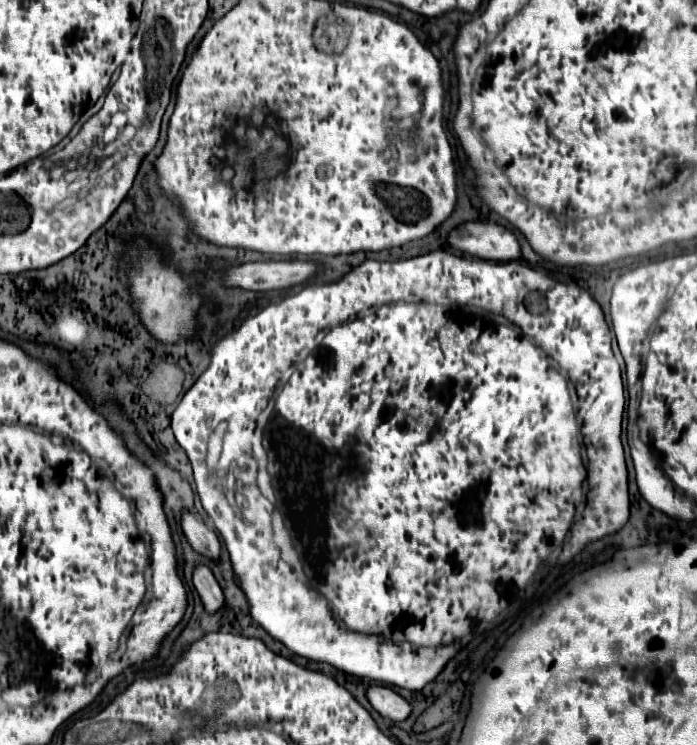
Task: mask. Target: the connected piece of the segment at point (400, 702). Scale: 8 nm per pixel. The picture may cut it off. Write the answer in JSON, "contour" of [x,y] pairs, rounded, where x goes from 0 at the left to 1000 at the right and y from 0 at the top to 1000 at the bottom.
{"contour":[[[532,921],[527,926],[527,937],[529,937],[532,948],[549,964],[558,964],[564,969],[578,969],[590,961],[590,945],[555,921]]]}

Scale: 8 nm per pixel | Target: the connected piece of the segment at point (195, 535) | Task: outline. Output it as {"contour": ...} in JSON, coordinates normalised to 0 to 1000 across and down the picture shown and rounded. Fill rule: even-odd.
{"contour":[[[271,682],[260,685],[260,711],[280,741],[303,749],[314,746],[314,722]]]}

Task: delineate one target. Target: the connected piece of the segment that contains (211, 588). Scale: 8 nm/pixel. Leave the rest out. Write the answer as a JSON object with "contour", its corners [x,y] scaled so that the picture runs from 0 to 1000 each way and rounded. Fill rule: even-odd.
{"contour":[[[294,757],[280,760],[277,787],[283,789],[297,821],[311,821],[320,813],[320,795],[317,795],[317,789],[314,789],[300,760],[294,760]]]}

